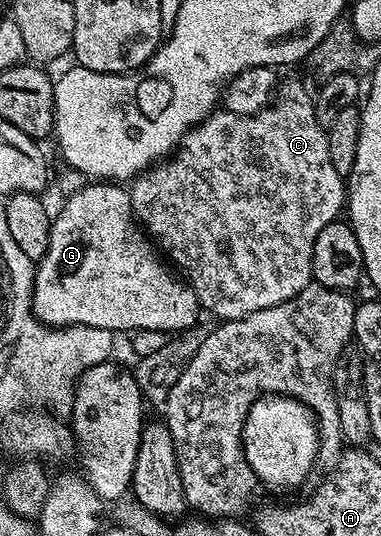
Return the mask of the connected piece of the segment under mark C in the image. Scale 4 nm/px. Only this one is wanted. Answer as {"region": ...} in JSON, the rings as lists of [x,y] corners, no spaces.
{"region":[[[287,81],[278,86],[277,96],[268,108],[253,115],[237,115],[226,111],[209,114],[195,128],[190,129],[180,141],[178,149],[170,159],[164,159],[139,174],[130,182],[129,192],[131,206],[139,224],[153,238],[154,244],[168,258],[172,257],[181,268],[187,269],[186,280],[195,289],[200,306],[213,316],[223,321],[241,319],[245,315],[253,315],[253,311],[261,311],[265,307],[277,307],[277,303],[285,303],[300,293],[306,285],[312,284],[311,268],[313,267],[313,243],[320,231],[328,223],[336,220],[345,209],[345,178],[333,167],[333,159],[329,159],[329,143],[327,130],[317,123],[315,103],[312,94],[299,81]]]}

